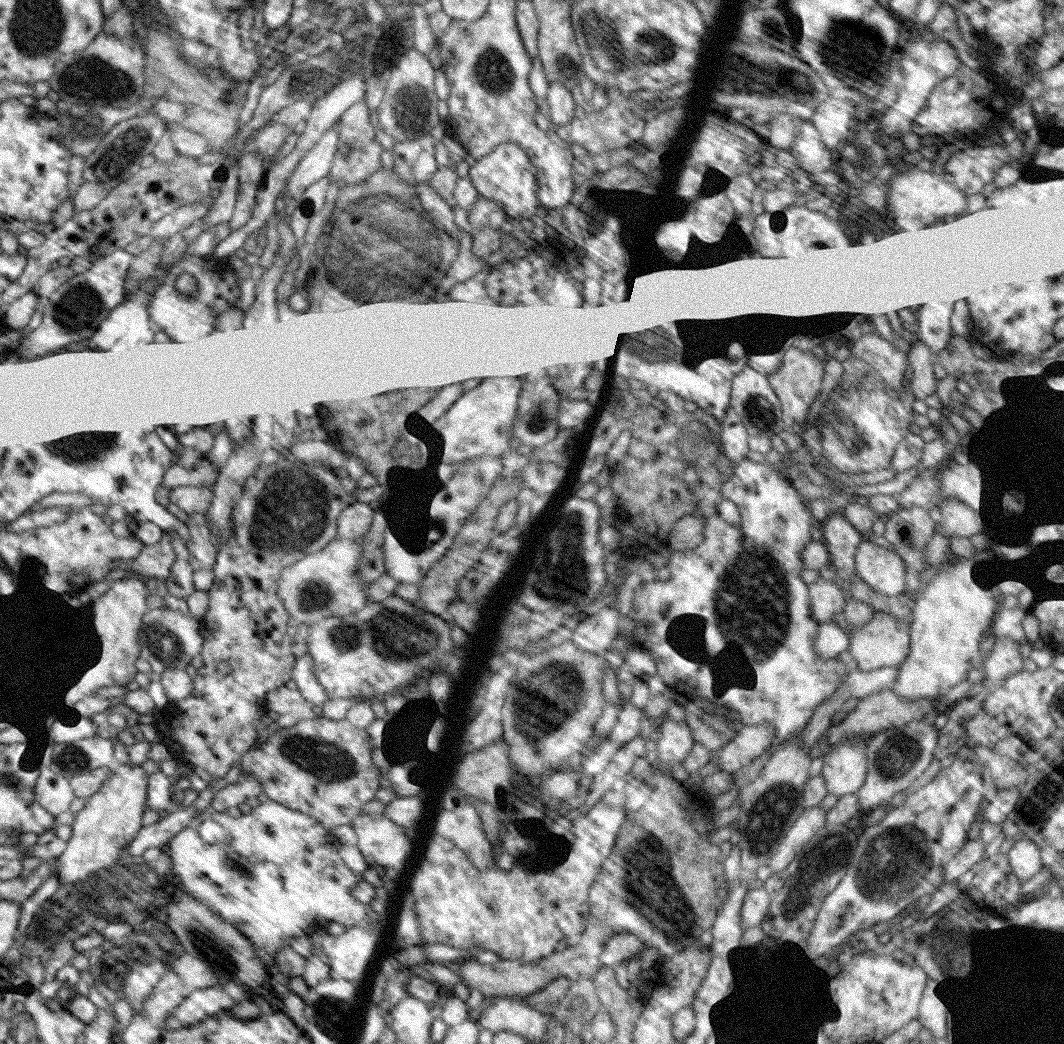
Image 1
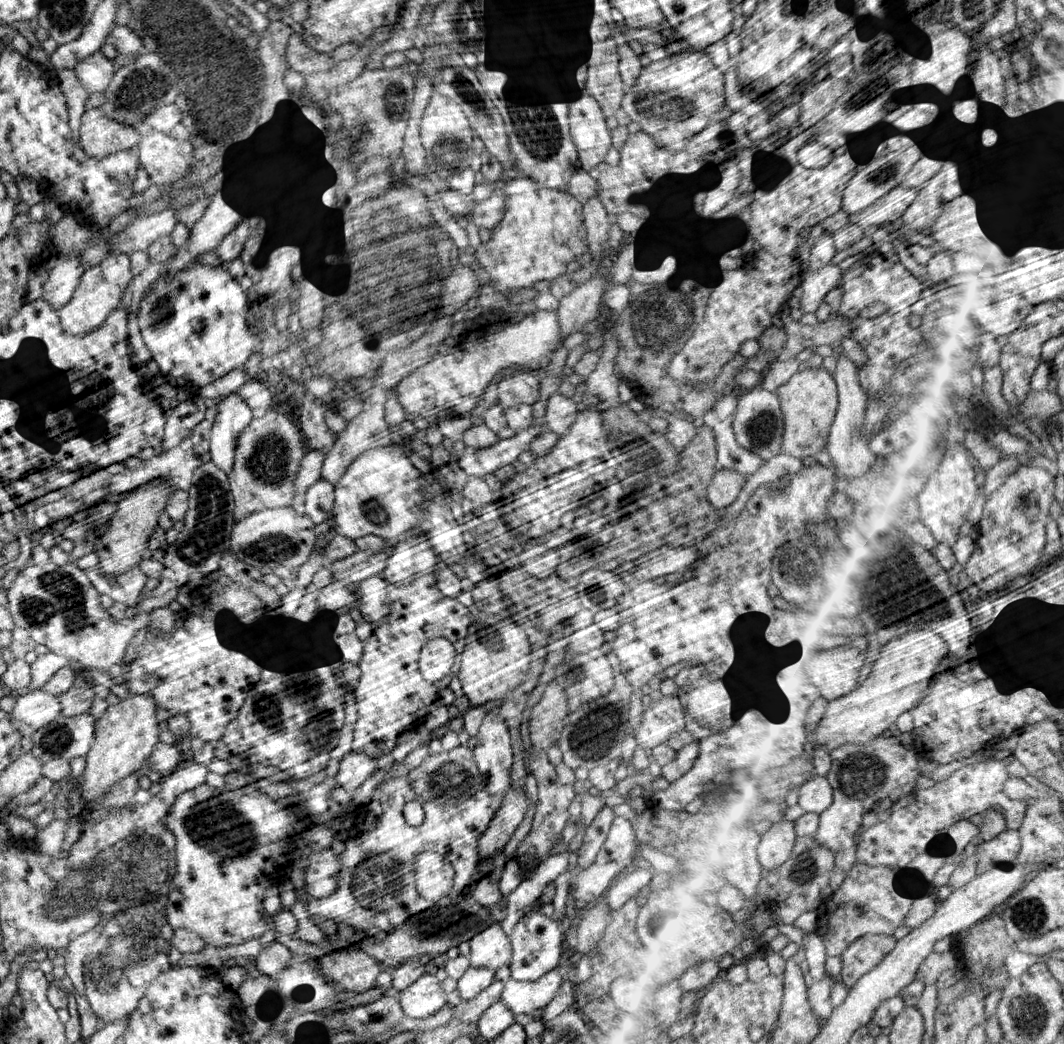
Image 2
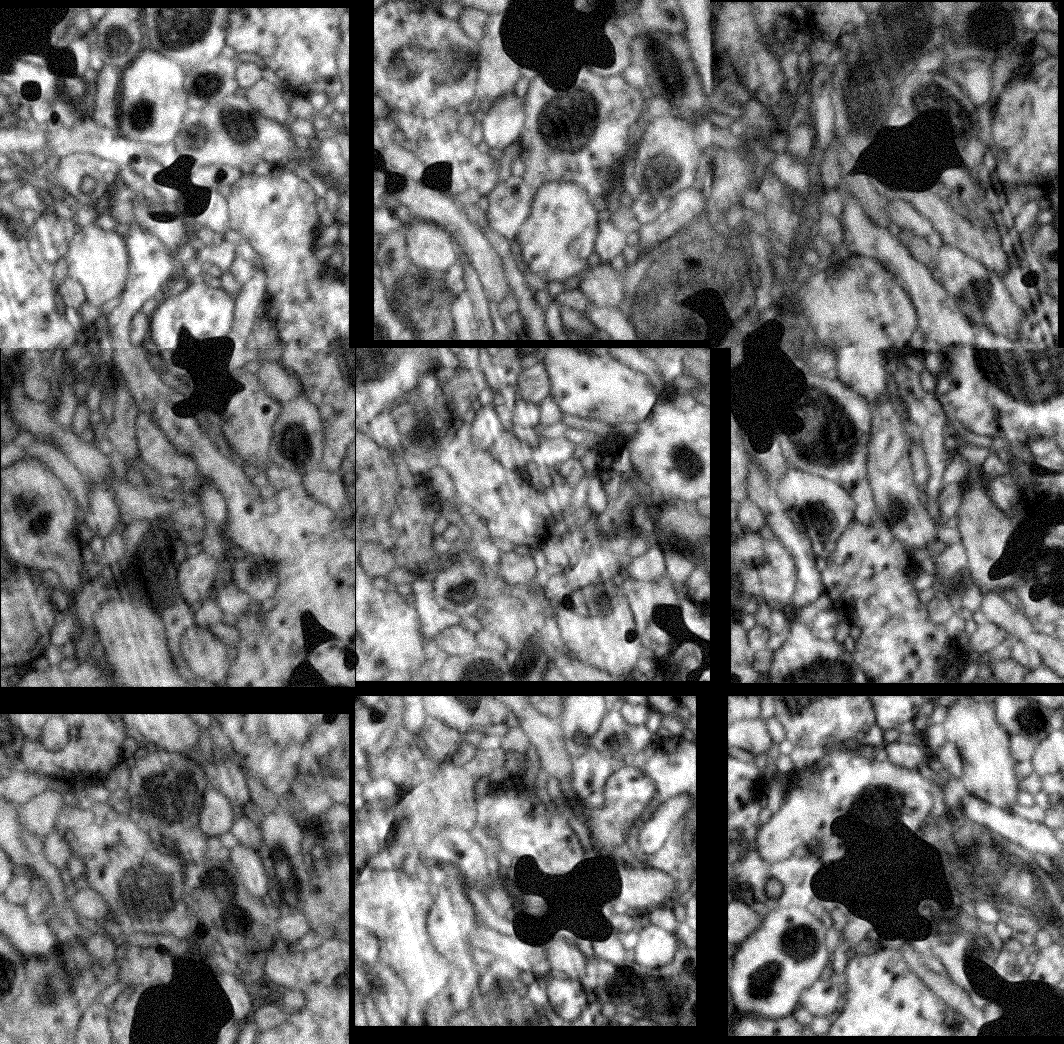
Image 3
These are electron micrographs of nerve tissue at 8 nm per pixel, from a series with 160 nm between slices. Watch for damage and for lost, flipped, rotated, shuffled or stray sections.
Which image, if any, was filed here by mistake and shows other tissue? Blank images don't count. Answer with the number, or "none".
none

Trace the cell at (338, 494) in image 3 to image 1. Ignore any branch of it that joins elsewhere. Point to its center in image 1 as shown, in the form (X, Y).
(732, 438)

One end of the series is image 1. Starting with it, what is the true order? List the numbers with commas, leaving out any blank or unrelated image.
1, 3, 2

